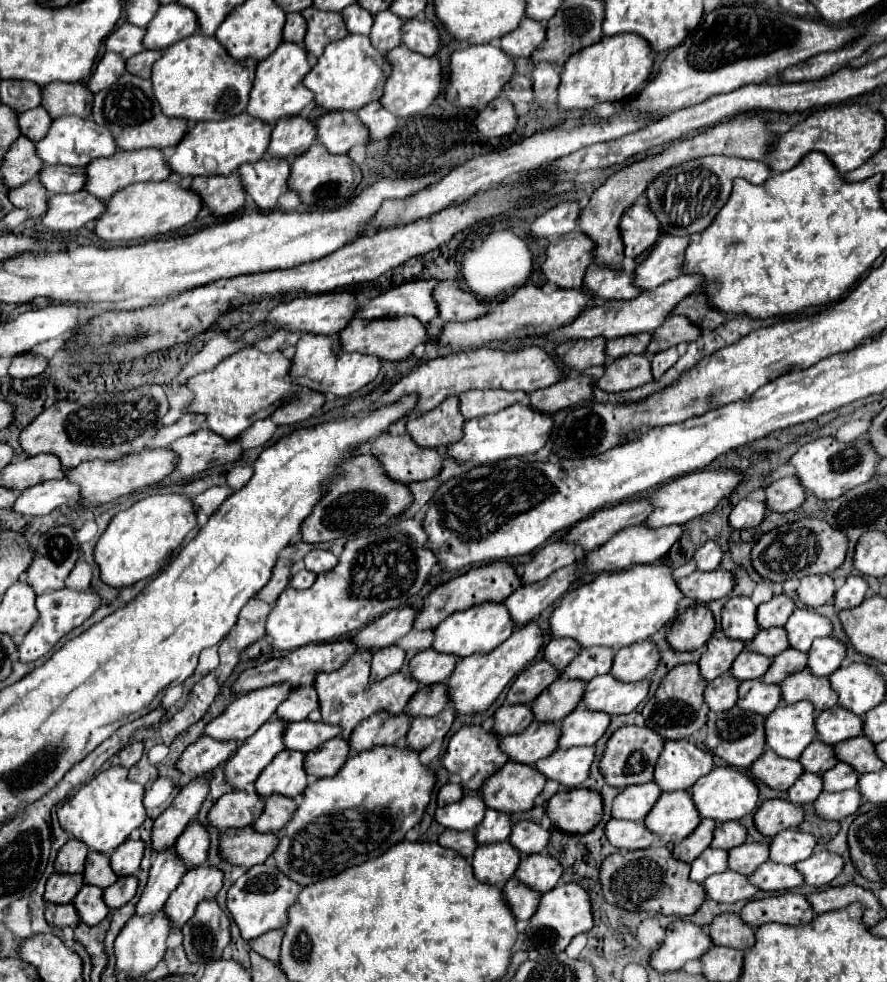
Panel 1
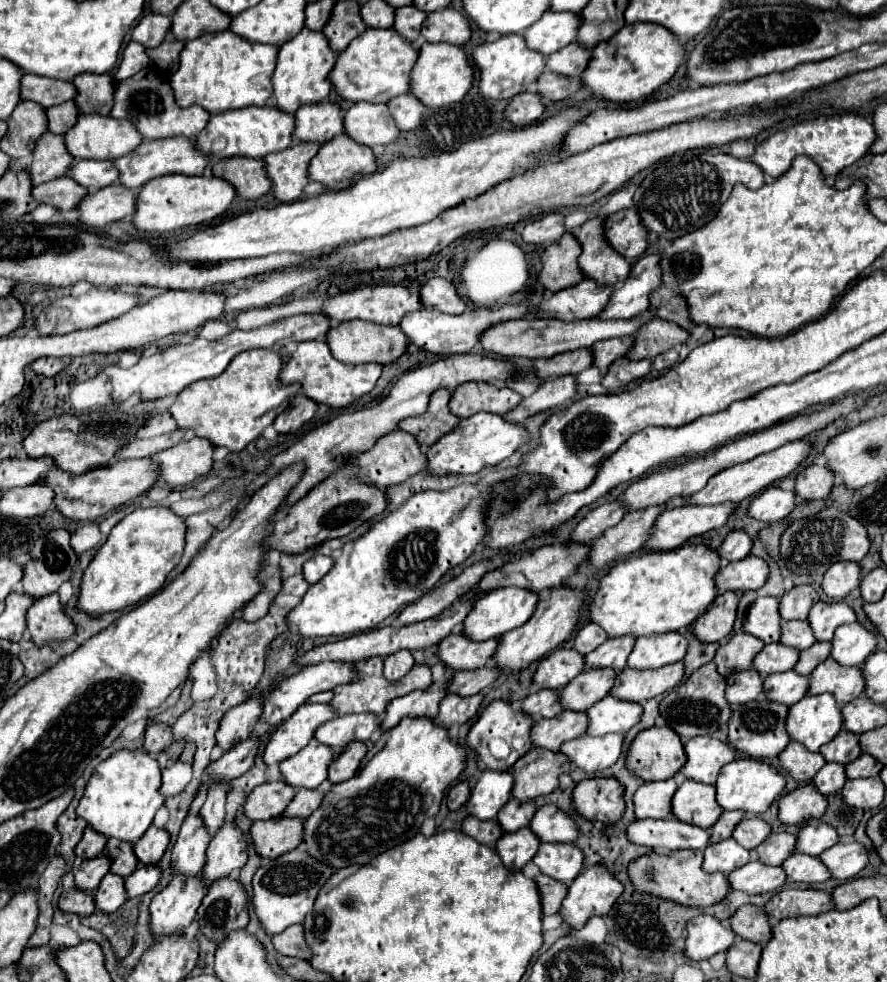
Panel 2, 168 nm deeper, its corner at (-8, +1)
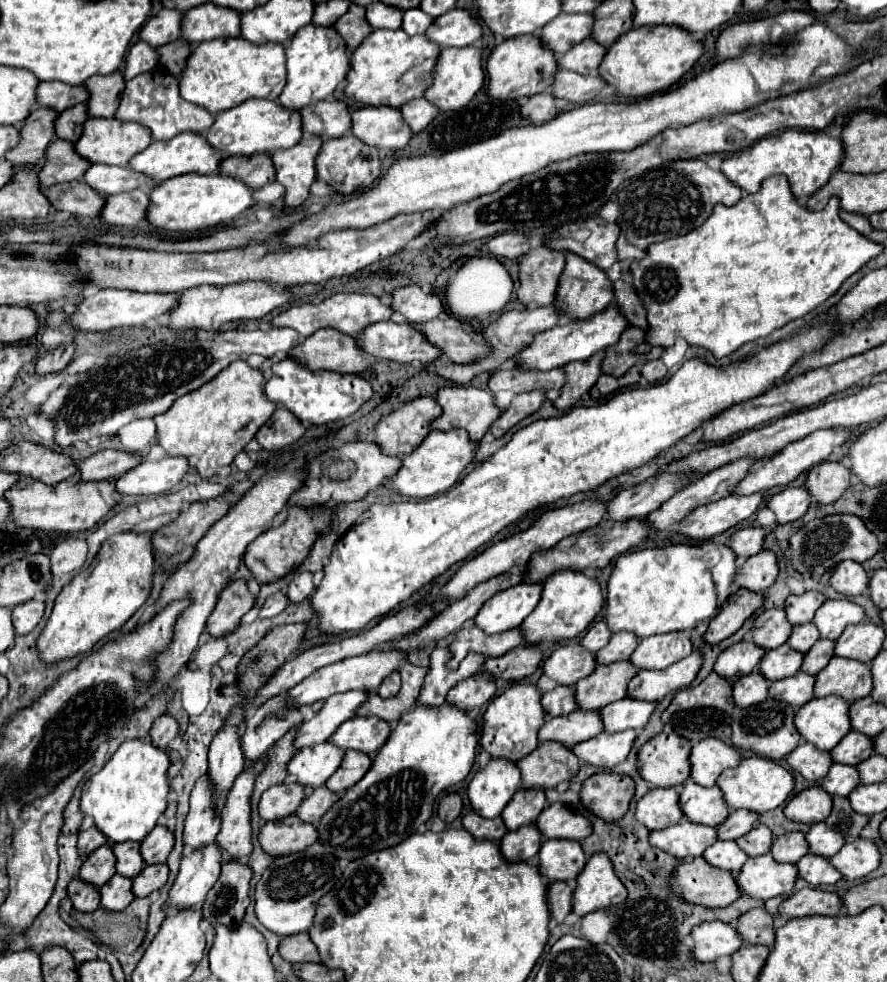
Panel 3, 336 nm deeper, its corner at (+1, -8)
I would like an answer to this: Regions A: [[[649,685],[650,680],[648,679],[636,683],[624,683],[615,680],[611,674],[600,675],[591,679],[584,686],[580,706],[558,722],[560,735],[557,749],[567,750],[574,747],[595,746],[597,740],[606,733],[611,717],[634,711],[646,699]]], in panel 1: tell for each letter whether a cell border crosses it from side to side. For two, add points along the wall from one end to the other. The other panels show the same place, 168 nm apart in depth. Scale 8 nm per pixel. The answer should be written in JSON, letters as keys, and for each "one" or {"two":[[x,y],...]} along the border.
{"A":{"two":[[579,707],[591,711],[606,712],[611,716]]}}

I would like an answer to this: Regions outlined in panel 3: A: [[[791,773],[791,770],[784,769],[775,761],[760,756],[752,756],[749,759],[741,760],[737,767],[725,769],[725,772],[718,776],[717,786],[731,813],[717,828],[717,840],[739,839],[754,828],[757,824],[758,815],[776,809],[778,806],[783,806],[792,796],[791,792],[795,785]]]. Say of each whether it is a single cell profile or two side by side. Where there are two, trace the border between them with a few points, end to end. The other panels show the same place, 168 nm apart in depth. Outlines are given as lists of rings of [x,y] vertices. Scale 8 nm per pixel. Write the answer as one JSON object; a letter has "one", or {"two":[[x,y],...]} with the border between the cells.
{"A":{"two":[[731,810],[745,808],[757,815]]}}

